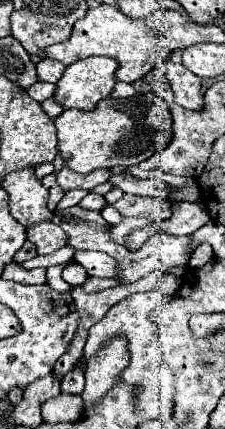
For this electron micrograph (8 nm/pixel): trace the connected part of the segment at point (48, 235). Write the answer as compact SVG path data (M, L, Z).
M41 221L41 223L33 223L27 229L29 241L37 247L37 255L49 255L55 249L61 249L63 245L67 245L67 235L63 233L63 229L51 221Z

